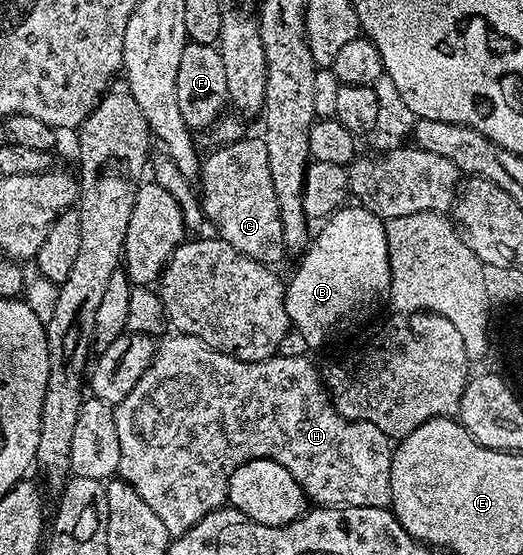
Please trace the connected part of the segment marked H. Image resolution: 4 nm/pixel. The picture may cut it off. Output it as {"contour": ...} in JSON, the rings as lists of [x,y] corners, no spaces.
{"contour":[[[186,333],[173,335],[166,342],[157,346],[153,361],[140,375],[134,389],[118,405],[114,406],[114,418],[116,419],[116,436],[120,439],[120,463],[117,476],[128,482],[134,488],[136,495],[156,511],[160,523],[171,535],[187,533],[204,515],[223,508],[227,504],[226,489],[230,486],[230,476],[249,461],[256,459],[268,459],[280,463],[300,483],[300,487],[306,493],[311,502],[323,505],[373,505],[390,496],[390,462],[392,460],[392,441],[376,427],[367,421],[351,421],[342,416],[336,408],[325,384],[323,374],[318,374],[318,369],[306,357],[282,357],[275,355],[267,361],[241,361],[235,357],[224,355],[208,343],[204,343],[195,337],[189,337]]]}

